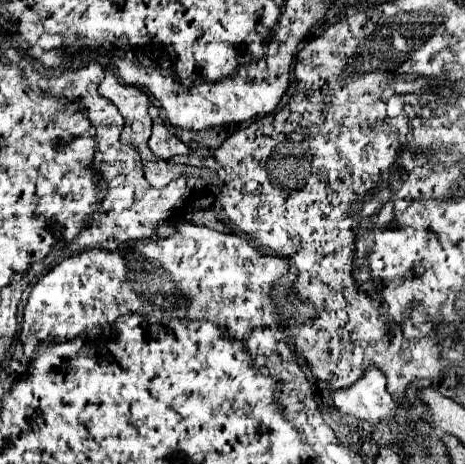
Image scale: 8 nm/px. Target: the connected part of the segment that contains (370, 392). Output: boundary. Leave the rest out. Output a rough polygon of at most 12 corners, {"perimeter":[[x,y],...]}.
{"perimeter":[[371,365],[355,383],[331,389],[343,413],[393,421],[397,403]]}

